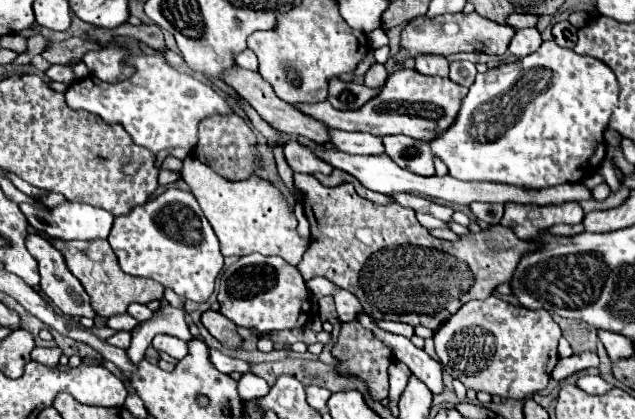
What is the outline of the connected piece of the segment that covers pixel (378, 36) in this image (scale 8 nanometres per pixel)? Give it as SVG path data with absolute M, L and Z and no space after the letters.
M374 30L368 34L368 42L370 42L370 48L380 48L380 46L386 46L388 44L388 36L384 30Z

